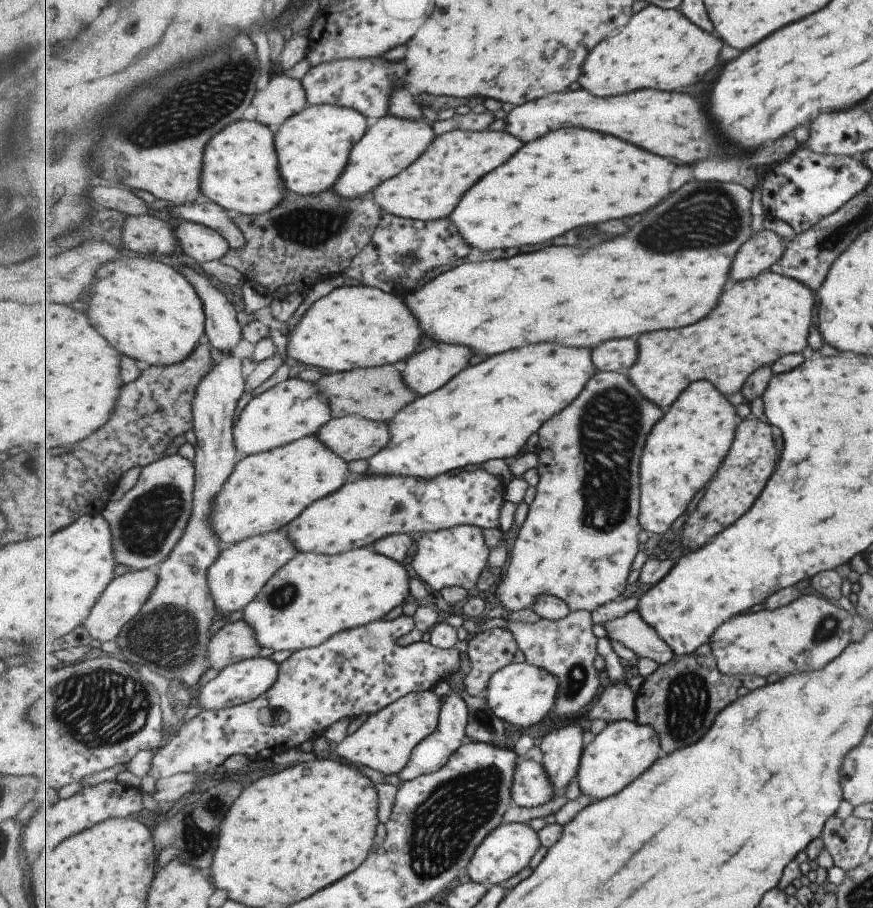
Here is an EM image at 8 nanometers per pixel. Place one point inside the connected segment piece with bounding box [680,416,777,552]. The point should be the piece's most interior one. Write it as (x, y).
(753, 458)

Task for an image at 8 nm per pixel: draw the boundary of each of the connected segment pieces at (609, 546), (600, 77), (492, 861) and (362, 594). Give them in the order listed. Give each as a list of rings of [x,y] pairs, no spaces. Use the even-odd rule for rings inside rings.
[[[598,372],[587,383],[586,388],[562,413],[557,417],[551,418],[547,421],[547,426],[543,426],[543,430],[539,432],[541,442],[539,442],[539,454],[545,454],[547,462],[541,462],[541,466],[537,468],[539,472],[539,486],[537,487],[537,494],[533,504],[530,504],[530,511],[525,520],[525,524],[520,527],[518,537],[511,547],[511,560],[507,567],[506,575],[502,582],[497,586],[497,600],[500,604],[508,610],[509,613],[515,610],[525,610],[525,608],[533,609],[533,604],[537,602],[537,598],[541,594],[551,594],[560,596],[569,606],[571,611],[588,610],[593,612],[601,606],[605,606],[607,602],[613,602],[622,599],[623,592],[627,590],[627,584],[632,580],[629,578],[631,568],[635,562],[636,556],[640,553],[639,534],[641,534],[642,523],[640,522],[640,498],[642,494],[639,488],[641,472],[641,454],[645,448],[645,440],[649,436],[655,425],[662,420],[663,415],[667,410],[659,408],[655,402],[645,400],[639,390],[633,386],[628,372]]]
[[[650,4],[635,13],[625,29],[602,40],[590,52],[578,82],[601,98],[649,88],[683,90],[697,84],[717,66],[721,46],[719,38],[697,26],[683,11]]]
[[[527,822],[503,823],[489,834],[477,849],[473,860],[471,860],[471,870],[468,870],[468,876],[471,880],[486,884],[489,888],[492,885],[503,885],[504,882],[517,876],[529,866],[529,862],[533,860],[533,856],[537,854],[541,845],[542,839],[539,836],[539,831],[535,832]]]
[[[373,546],[361,547],[337,555],[301,552],[295,555],[274,577],[267,582],[257,598],[240,613],[249,626],[255,626],[259,644],[274,651],[317,647],[336,634],[353,630],[385,618],[396,606],[411,600],[409,574],[402,563],[389,556],[379,554]]]

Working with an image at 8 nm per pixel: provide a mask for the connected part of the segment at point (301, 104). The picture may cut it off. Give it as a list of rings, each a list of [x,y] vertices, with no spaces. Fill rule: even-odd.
[[[290,75],[276,76],[261,89],[252,102],[256,108],[256,119],[272,129],[281,128],[290,118],[307,110],[310,100],[303,83]]]

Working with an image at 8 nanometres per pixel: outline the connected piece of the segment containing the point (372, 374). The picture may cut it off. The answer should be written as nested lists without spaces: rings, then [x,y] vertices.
[[[395,366],[358,368],[343,373],[323,375],[317,382],[323,398],[331,402],[334,418],[359,415],[377,422],[390,423],[405,406],[410,405],[417,394],[405,384],[402,372]]]

